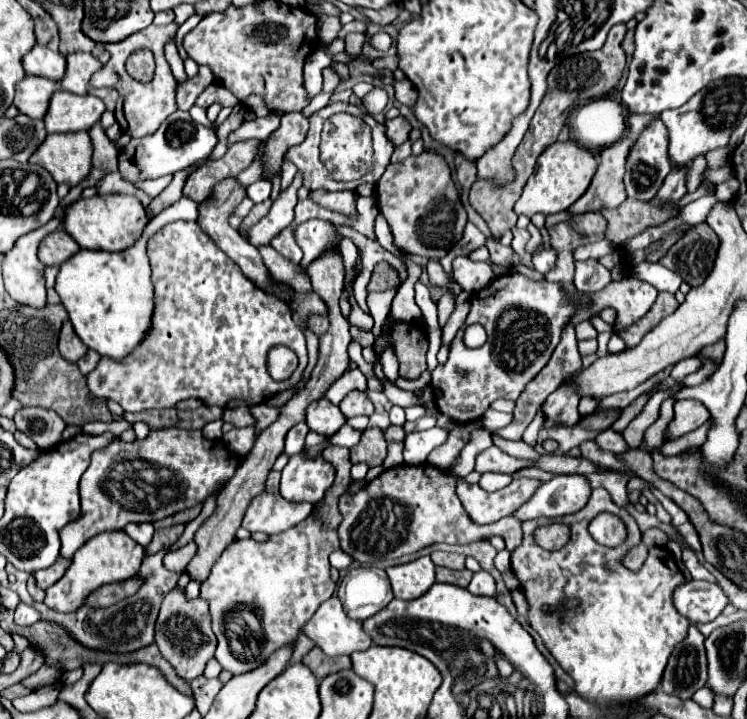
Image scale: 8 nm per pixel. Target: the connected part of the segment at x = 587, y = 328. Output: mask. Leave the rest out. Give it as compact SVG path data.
M586 320L586 322L578 322L576 324L576 338L578 340L586 340L586 338L596 338L598 332L594 330L594 326Z

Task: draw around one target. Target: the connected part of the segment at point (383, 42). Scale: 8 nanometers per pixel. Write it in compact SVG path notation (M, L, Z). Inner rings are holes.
M378 32L376 36L372 36L372 38L370 38L370 44L372 44L376 50L388 52L388 48L392 46L392 38L390 38L386 32Z

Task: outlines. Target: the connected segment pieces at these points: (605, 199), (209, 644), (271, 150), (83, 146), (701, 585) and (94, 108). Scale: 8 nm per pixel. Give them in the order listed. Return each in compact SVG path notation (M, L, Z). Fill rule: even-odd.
M630 114L628 116L628 130L626 130L624 138L620 138L620 142L616 142L616 146L608 146L608 150L600 152L598 172L594 174L590 188L580 196L580 202L574 202L570 206L570 212L584 214L584 212L598 212L602 208L618 208L626 200L626 190L624 190L622 176L624 176L624 166L626 166L628 150L632 150L638 134L642 134L642 130L648 128L654 118L658 118L658 114Z
M172 590L160 608L160 616L156 622L156 644L162 656L174 666L180 678L192 682L204 672L204 666L210 658L214 658L216 636L210 630L210 614L208 602L202 598L186 600L184 590Z
M300 112L284 114L280 128L266 140L266 148L262 154L264 180L270 180L274 174L280 174L286 150L298 146L306 138L306 132L308 132L308 120Z
M86 132L80 134L48 134L36 154L28 160L46 168L58 184L76 186L92 168L92 144Z
M702 580L682 582L674 590L672 600L674 608L694 624L712 622L728 604L728 598L714 582L702 582Z
M56 90L50 98L50 106L44 116L44 126L48 132L88 130L100 120L104 110L104 102L96 96L78 96L64 90Z

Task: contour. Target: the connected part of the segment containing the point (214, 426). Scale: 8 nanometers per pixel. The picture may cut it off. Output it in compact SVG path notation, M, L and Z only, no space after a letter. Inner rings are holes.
M215 420L209 422L202 429L203 435L208 439L219 439L223 436L222 426L223 426L222 420Z

